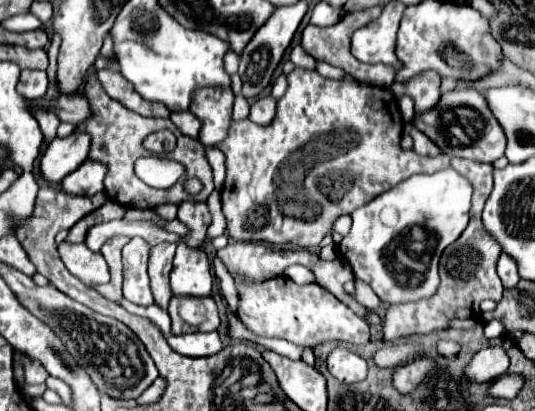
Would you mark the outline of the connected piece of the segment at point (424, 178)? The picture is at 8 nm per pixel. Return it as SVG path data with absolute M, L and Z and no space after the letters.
M452 166L434 174L414 174L394 188L382 192L368 204L352 212L352 228L338 244L340 256L352 266L356 278L368 282L378 298L386 304L412 302L428 298L438 288L438 260L452 242L468 226L468 212L472 206L472 184L468 178L458 174Z

